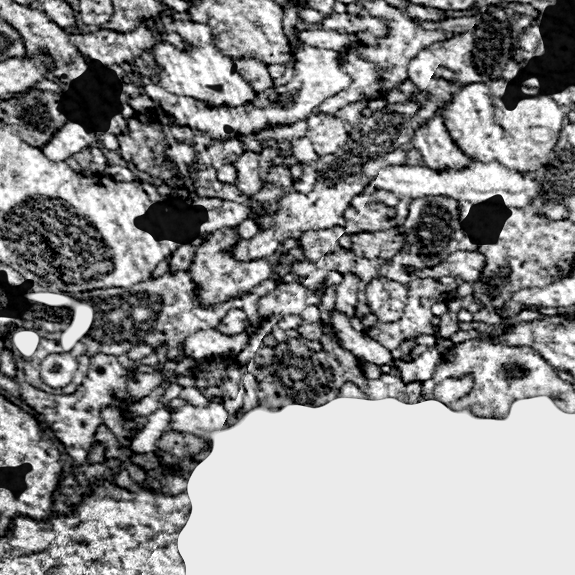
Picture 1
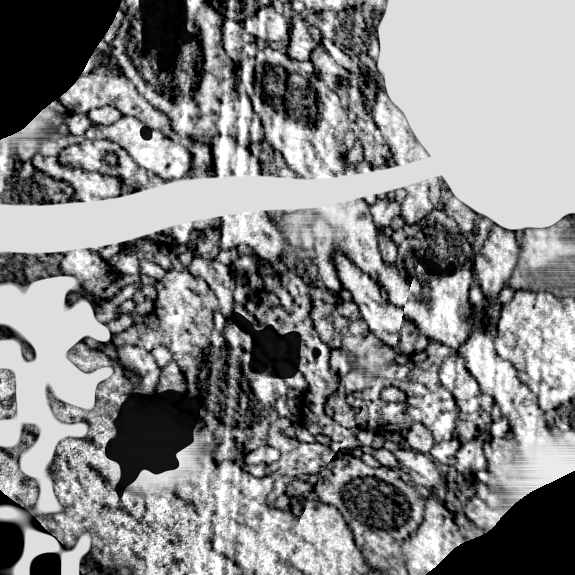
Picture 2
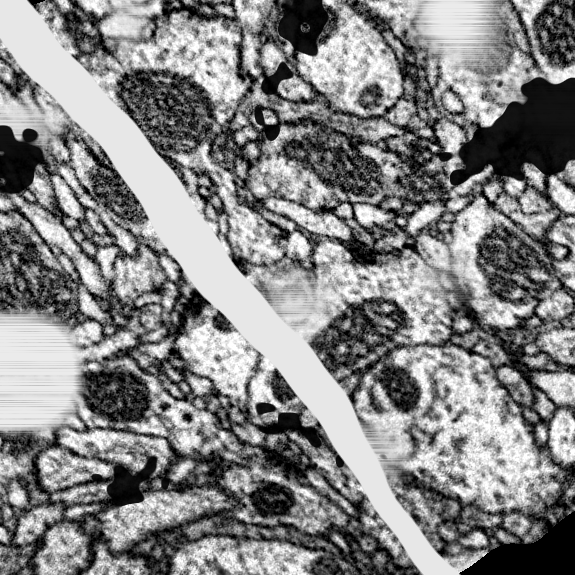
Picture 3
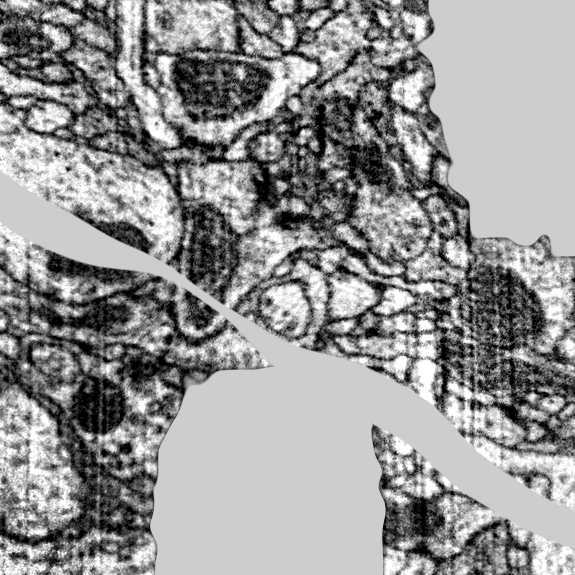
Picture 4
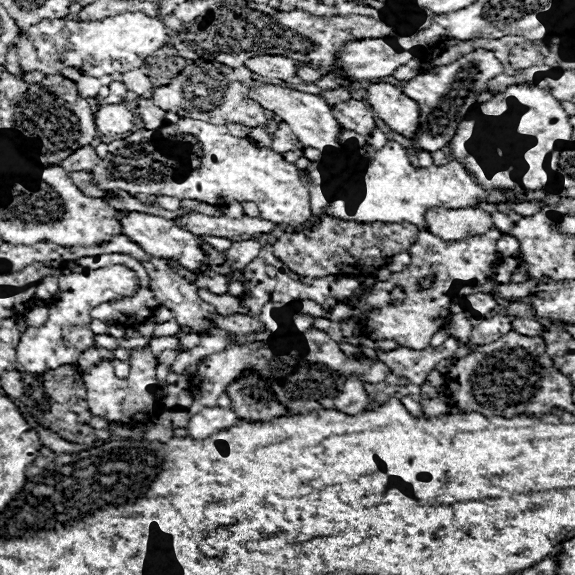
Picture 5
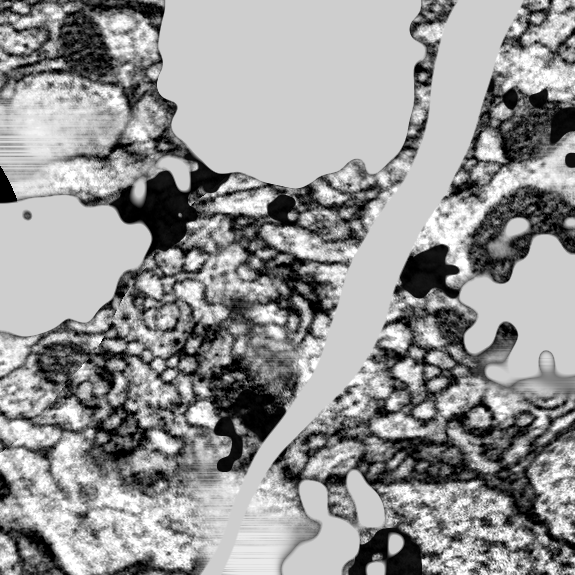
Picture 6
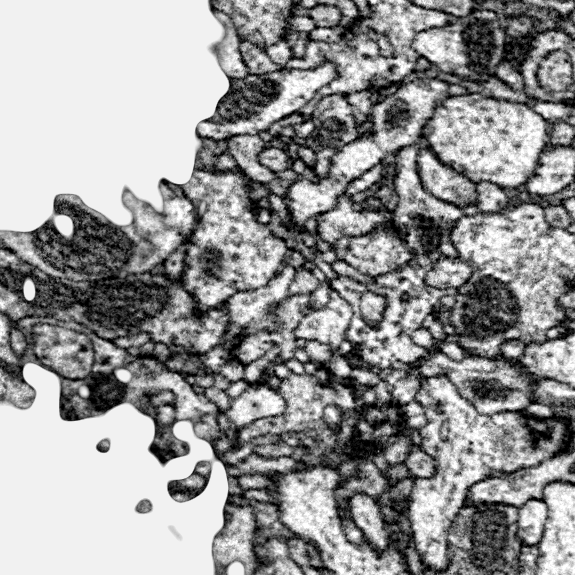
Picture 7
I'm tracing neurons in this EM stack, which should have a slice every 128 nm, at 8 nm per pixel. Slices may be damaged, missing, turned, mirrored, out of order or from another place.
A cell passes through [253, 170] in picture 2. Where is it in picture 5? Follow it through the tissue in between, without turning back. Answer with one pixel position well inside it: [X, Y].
[166, 240]

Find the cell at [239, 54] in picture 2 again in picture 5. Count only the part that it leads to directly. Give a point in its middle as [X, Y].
[87, 159]

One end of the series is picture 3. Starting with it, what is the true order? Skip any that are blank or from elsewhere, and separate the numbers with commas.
3, 4, 7, 1, 6, 2, 5

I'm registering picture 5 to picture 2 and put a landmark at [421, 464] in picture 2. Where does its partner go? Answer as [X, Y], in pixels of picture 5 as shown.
[500, 317]

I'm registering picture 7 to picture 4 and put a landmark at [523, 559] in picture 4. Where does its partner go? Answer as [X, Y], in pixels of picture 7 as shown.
[532, 544]

